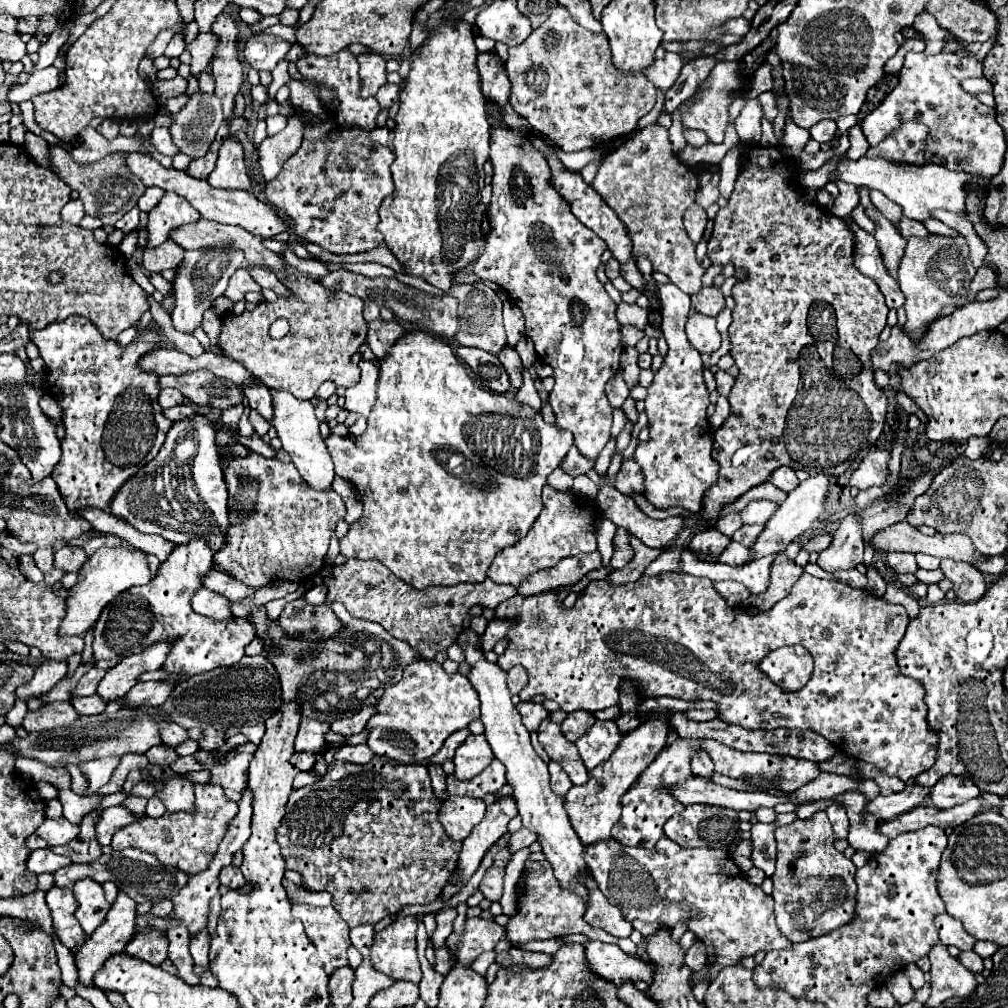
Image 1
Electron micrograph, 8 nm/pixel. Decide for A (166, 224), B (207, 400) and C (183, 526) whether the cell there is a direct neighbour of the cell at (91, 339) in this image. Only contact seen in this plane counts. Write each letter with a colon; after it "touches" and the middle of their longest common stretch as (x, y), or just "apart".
A: apart
B: touches (158, 382)
C: touches (140, 468)

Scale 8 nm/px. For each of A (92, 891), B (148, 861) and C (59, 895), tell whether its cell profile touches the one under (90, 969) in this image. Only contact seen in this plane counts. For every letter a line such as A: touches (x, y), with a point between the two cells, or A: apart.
A: touches (102, 922)
B: touches (129, 896)
C: touches (81, 945)

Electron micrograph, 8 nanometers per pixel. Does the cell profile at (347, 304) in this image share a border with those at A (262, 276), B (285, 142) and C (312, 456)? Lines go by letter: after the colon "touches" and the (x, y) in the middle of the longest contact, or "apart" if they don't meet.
A: touches (284, 284)
B: apart
C: touches (291, 393)

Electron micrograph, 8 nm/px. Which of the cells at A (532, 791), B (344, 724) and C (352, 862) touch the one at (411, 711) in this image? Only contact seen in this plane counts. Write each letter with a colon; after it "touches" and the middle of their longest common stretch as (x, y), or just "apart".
A: touches (477, 694)
B: touches (371, 717)
C: touches (399, 761)

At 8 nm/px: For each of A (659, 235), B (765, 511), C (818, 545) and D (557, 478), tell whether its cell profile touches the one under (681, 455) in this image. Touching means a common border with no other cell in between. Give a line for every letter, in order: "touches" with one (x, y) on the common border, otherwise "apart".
A: touches (680, 288)
B: apart
C: apart
D: apart

